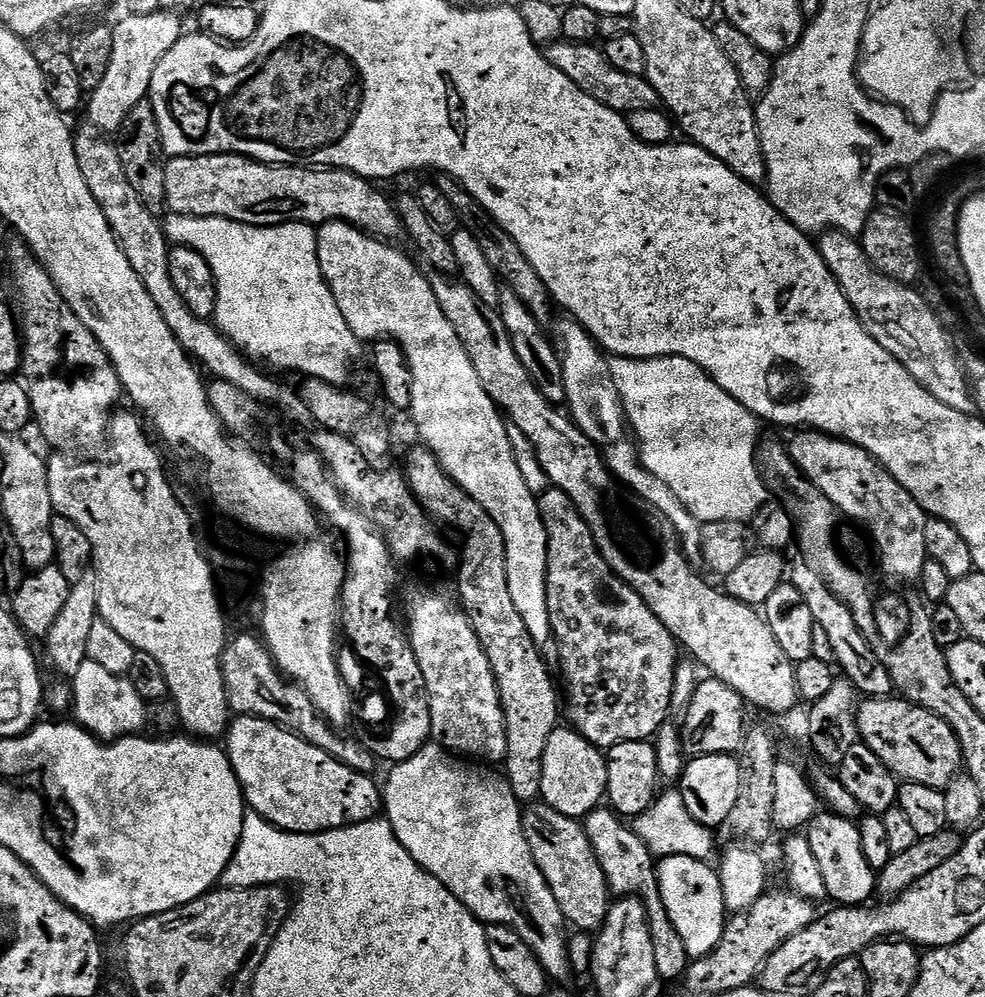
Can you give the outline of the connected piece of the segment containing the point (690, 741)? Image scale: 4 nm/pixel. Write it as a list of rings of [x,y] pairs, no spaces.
[[[715,678],[701,679],[700,685],[694,690],[694,698],[690,698],[687,708],[683,709],[684,724],[679,725],[680,744],[684,747],[685,757],[709,756],[710,754],[722,754],[731,756],[739,753],[740,747],[744,745],[745,735],[750,727],[750,721],[746,713],[744,699],[740,697],[730,686],[726,686]]]

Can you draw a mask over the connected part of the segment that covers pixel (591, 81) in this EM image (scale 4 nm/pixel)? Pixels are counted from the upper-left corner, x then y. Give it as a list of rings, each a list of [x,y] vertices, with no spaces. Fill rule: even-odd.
[[[561,38],[556,43],[547,45],[546,55],[554,70],[562,70],[562,74],[566,74],[566,78],[570,78],[570,82],[578,86],[578,90],[590,94],[590,98],[602,102],[602,106],[610,110],[627,114],[654,108],[660,104],[658,94],[654,86],[650,86],[647,78],[634,74],[622,74],[622,70],[614,70],[614,66],[610,66],[603,51],[595,43],[572,44],[569,40]]]

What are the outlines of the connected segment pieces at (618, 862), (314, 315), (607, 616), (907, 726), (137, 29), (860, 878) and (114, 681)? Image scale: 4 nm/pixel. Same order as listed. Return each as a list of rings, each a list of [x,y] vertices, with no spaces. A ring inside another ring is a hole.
[[[601,806],[591,812],[583,821],[583,826],[592,840],[592,849],[602,870],[608,873],[611,895],[616,898],[638,896],[646,906],[650,938],[654,938],[654,966],[658,966],[659,979],[679,981],[688,968],[690,957],[686,945],[678,935],[678,930],[674,930],[674,922],[670,922],[670,914],[666,914],[666,902],[662,902],[660,883],[656,877],[657,865],[654,863],[652,853],[642,841],[636,839],[636,831],[613,812],[611,807]],[[612,840],[630,840],[630,842],[622,845],[612,856]]]
[[[169,215],[163,221],[164,233],[173,245],[193,248],[210,262],[216,279],[216,315],[214,323],[226,339],[232,341],[245,356],[269,369],[301,372],[301,377],[313,376],[322,382],[347,385],[352,367],[360,356],[362,342],[346,326],[338,302],[324,280],[318,262],[317,229],[310,224],[275,224],[273,228],[255,228],[252,224],[239,224],[220,216]]]
[[[550,486],[538,496],[538,503],[540,505],[540,521],[544,523],[544,530],[548,533],[546,594],[548,595],[548,609],[550,610],[550,626],[552,627],[552,636],[556,640],[556,654],[558,665],[560,664],[560,672],[564,675],[565,682],[568,683],[568,712],[572,715],[571,727],[579,730],[593,746],[601,750],[613,748],[615,744],[622,742],[651,741],[669,719],[668,712],[673,711],[672,691],[674,690],[674,674],[678,663],[678,655],[676,656],[676,652],[678,653],[677,642],[670,634],[670,630],[666,630],[666,626],[662,626],[662,622],[658,622],[658,618],[652,613],[650,606],[646,606],[646,602],[642,602],[640,595],[630,585],[625,584],[612,571],[611,566],[604,561],[596,545],[596,539],[592,536],[591,528],[578,514],[574,502],[570,502],[570,498],[566,498],[566,494],[562,494],[562,490]]]
[[[865,699],[856,709],[856,731],[862,743],[870,746],[901,781],[943,790],[952,779],[961,775],[962,746],[958,746],[954,730],[950,730],[938,714],[930,714],[930,710],[906,699]]]
[[[172,10],[151,12],[145,16],[128,14],[125,17],[125,20],[118,21],[112,28],[114,51],[110,54],[110,66],[106,70],[106,78],[102,78],[102,82],[86,100],[87,123],[104,134],[119,132],[122,122],[126,122],[126,114],[130,114],[134,106],[143,104],[149,99],[154,70],[158,70],[158,62],[166,58],[166,54],[177,44],[182,35],[181,17]]]
[[[820,810],[809,822],[806,835],[810,850],[818,862],[829,901],[836,900],[832,902],[840,906],[864,906],[877,895],[877,873],[872,871],[870,862],[866,862],[866,854],[862,854],[862,838],[856,820],[847,820],[830,811]]]
[[[85,660],[76,676],[71,677],[72,712],[75,723],[92,733],[101,742],[123,740],[126,736],[135,736],[145,731],[144,710],[146,702],[134,690],[127,676],[110,674],[98,662]]]

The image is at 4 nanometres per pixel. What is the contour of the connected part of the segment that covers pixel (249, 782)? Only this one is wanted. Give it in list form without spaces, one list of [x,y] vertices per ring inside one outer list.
[[[237,715],[235,719],[228,725],[226,733],[226,751],[228,753],[228,760],[232,763],[234,774],[240,783],[240,789],[244,791],[244,803],[251,811],[257,812],[264,820],[269,820],[274,827],[280,828],[283,832],[329,832],[335,828],[345,828],[346,826],[354,826],[361,824],[367,820],[375,820],[382,812],[382,788],[379,783],[375,784],[372,781],[371,775],[363,772],[355,772],[350,766],[346,766],[341,760],[336,760],[330,754],[326,754],[326,750],[322,750],[318,746],[308,744],[301,738],[295,736],[293,732],[286,728],[280,727],[279,724],[272,720],[264,720],[261,716],[242,716]]]

